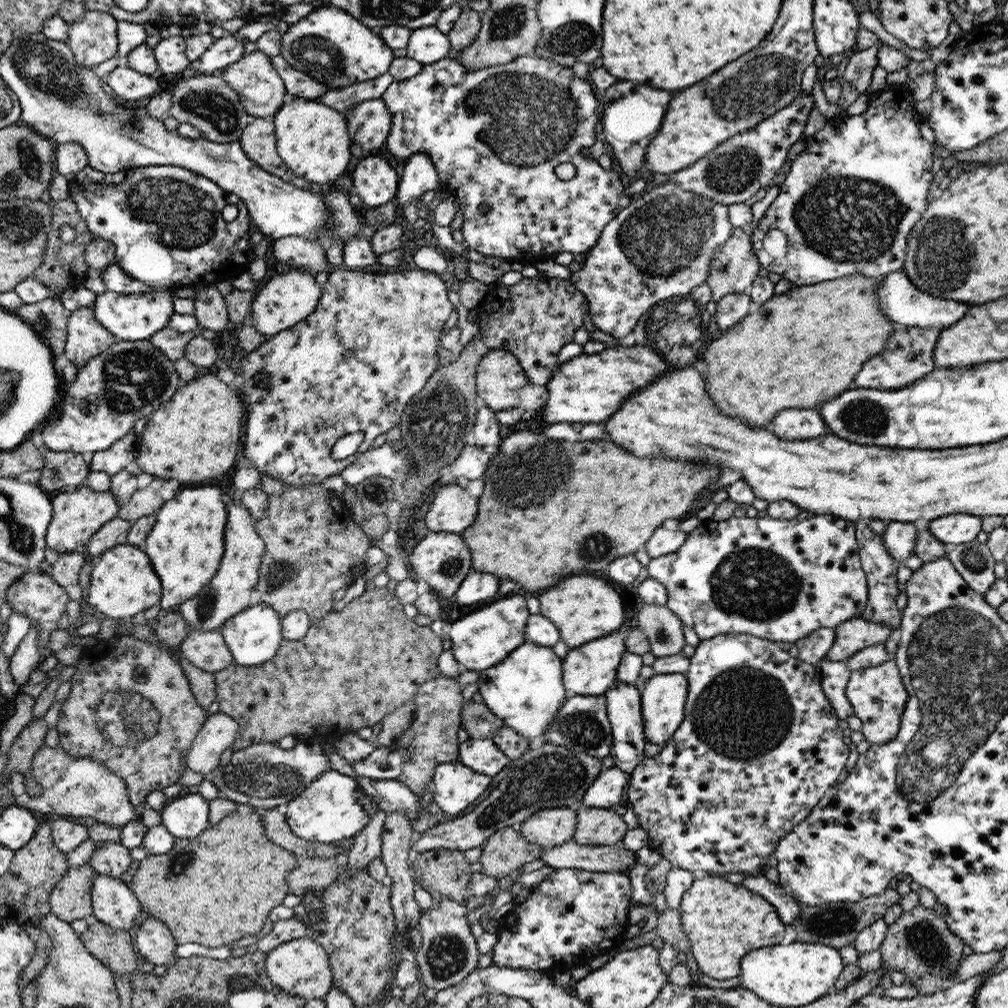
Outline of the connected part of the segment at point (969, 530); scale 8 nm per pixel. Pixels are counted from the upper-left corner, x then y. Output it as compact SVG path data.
M958 513L931 520L928 529L936 539L951 547L976 541L976 536L982 532L981 522L979 516Z

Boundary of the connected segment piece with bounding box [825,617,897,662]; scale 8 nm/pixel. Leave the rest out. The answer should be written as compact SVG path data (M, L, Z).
M860 617L848 620L834 630L837 634L836 641L825 656L834 662L846 661L864 648L884 645L893 635L897 635L897 631L891 626L867 622Z

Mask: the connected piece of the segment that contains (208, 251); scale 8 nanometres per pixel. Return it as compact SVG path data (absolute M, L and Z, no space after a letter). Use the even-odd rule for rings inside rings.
M86 166L80 172L69 178L69 197L70 200L76 202L78 205L78 213L84 219L88 230L94 237L104 238L112 241L117 249L117 266L124 271L130 278L143 282L146 286L177 288L179 286L197 286L200 290L203 287L210 287L217 282L230 282L234 278L238 278L240 274L248 273L250 264L256 260L256 252L250 246L250 234L252 234L252 221L250 221L250 214L248 206L236 194L228 193L221 187L218 187L209 177L200 175L190 171L190 169L180 167L166 167L166 166L150 166L150 167L132 167L128 170L115 172L114 174L106 174L105 172L98 172L90 166ZM226 205L237 206L239 213L237 218L232 222L226 222L222 219L222 208Z

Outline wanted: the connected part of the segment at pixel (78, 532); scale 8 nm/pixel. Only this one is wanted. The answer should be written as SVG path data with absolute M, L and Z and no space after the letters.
M85 484L74 492L62 492L52 499L54 503L54 516L48 528L46 544L59 553L74 551L72 544L84 541L105 526L109 520L117 517L120 511L117 496L110 490L98 492Z

